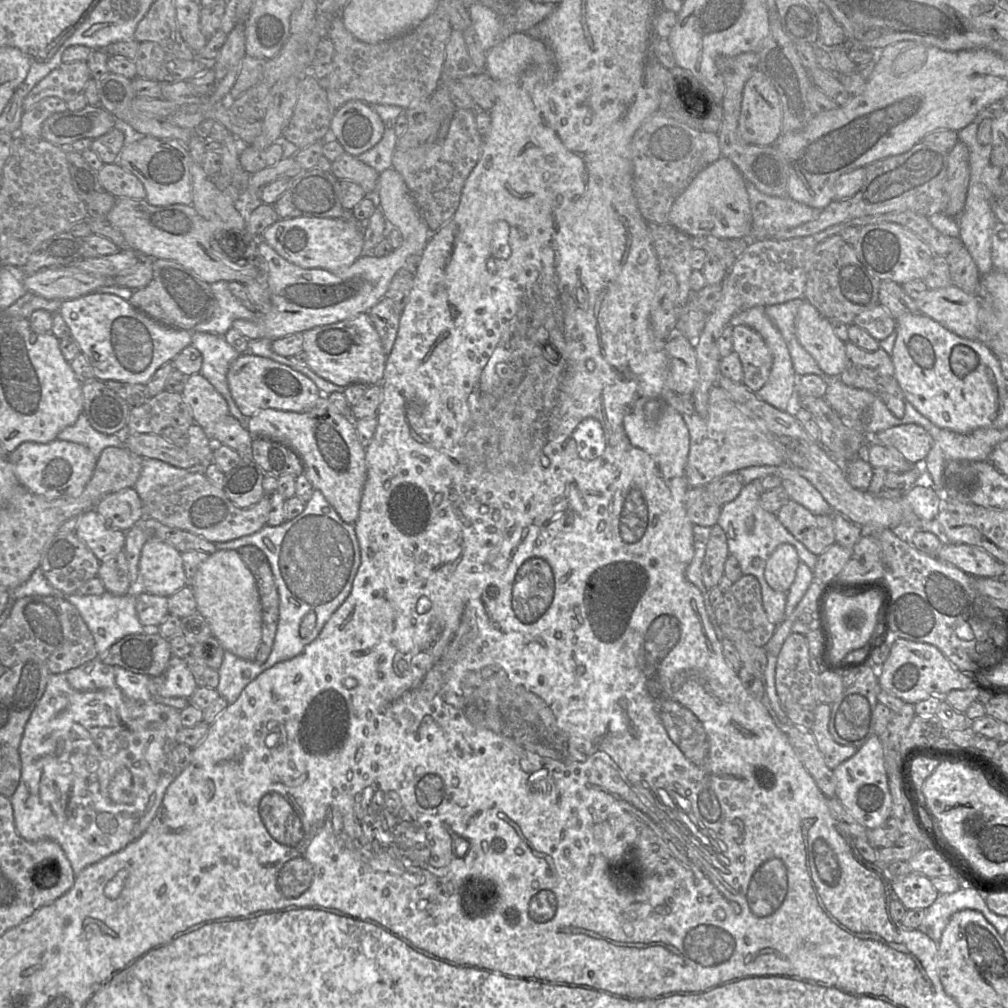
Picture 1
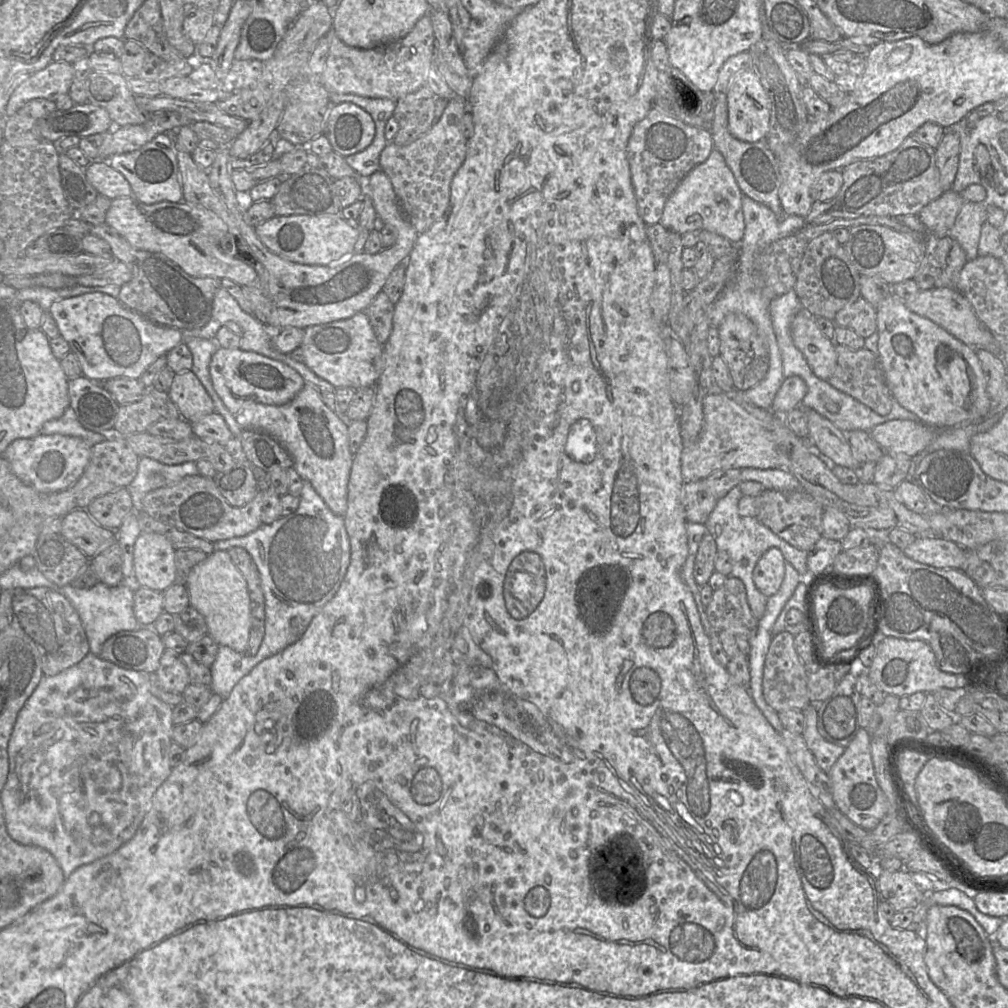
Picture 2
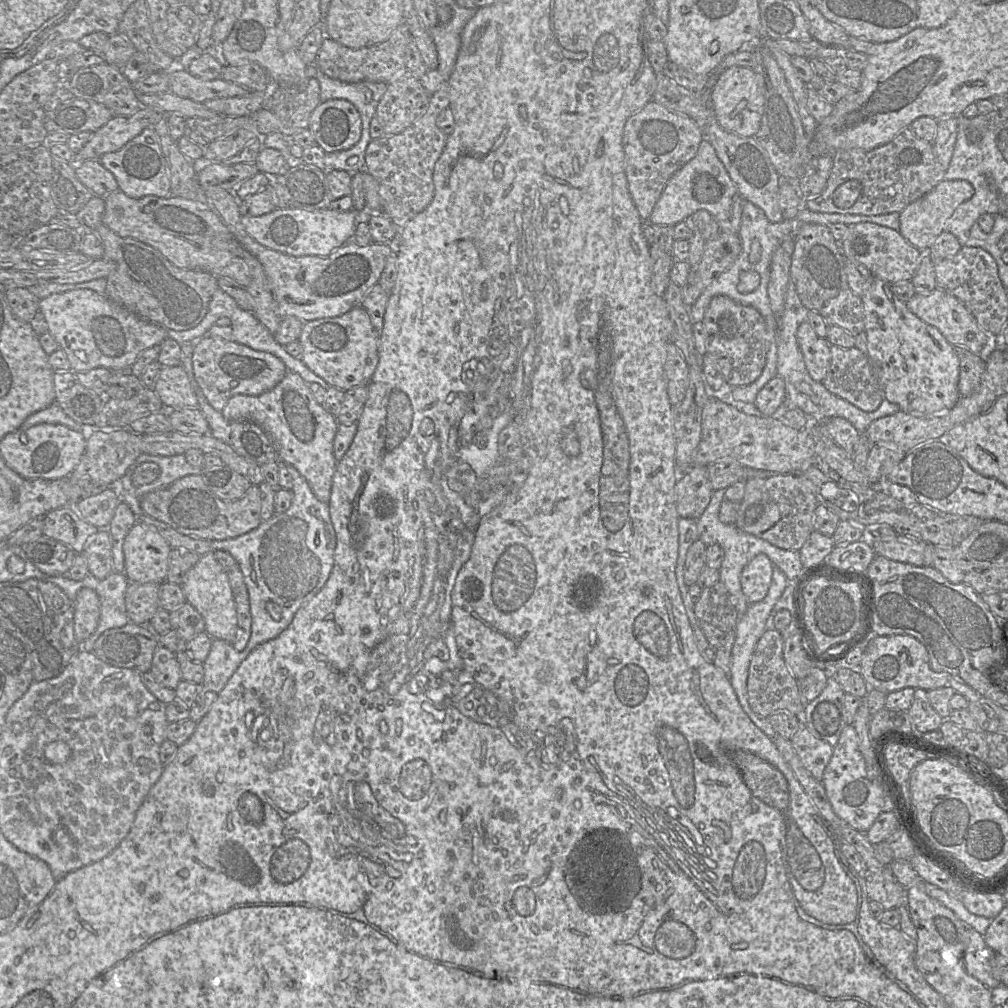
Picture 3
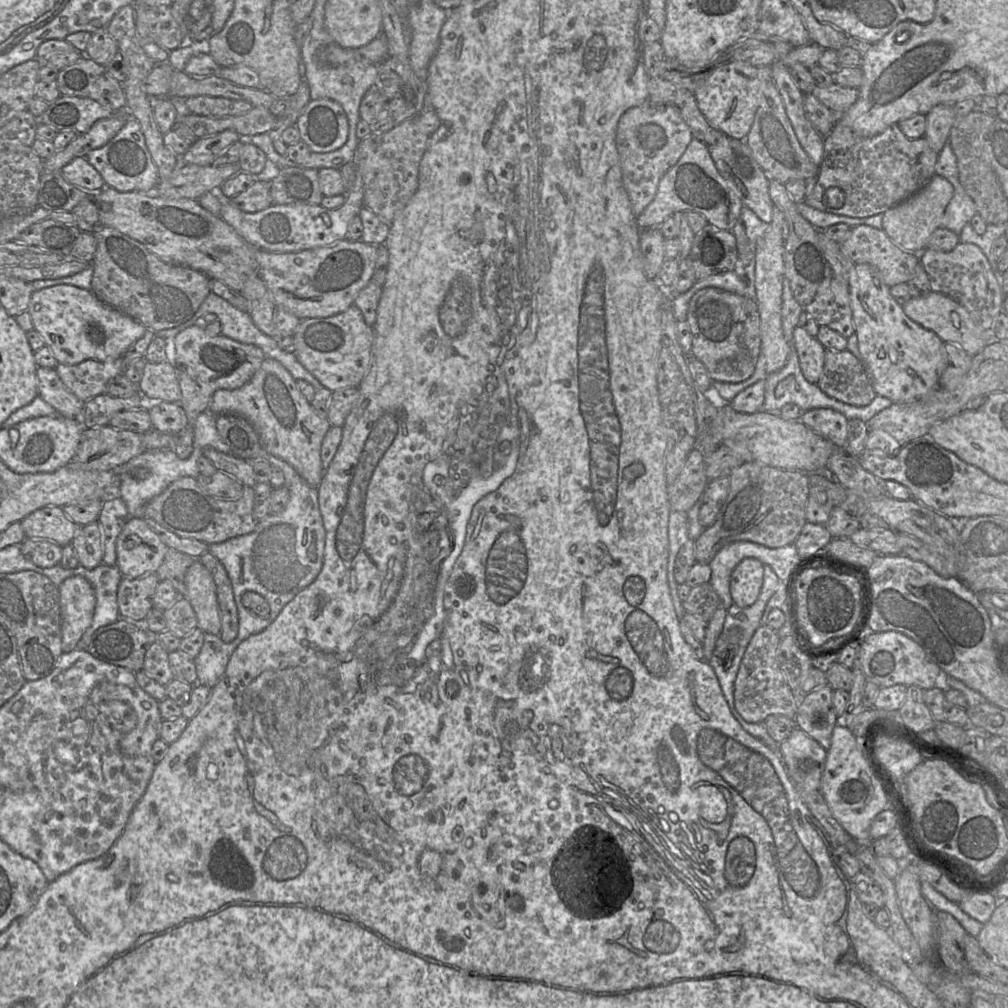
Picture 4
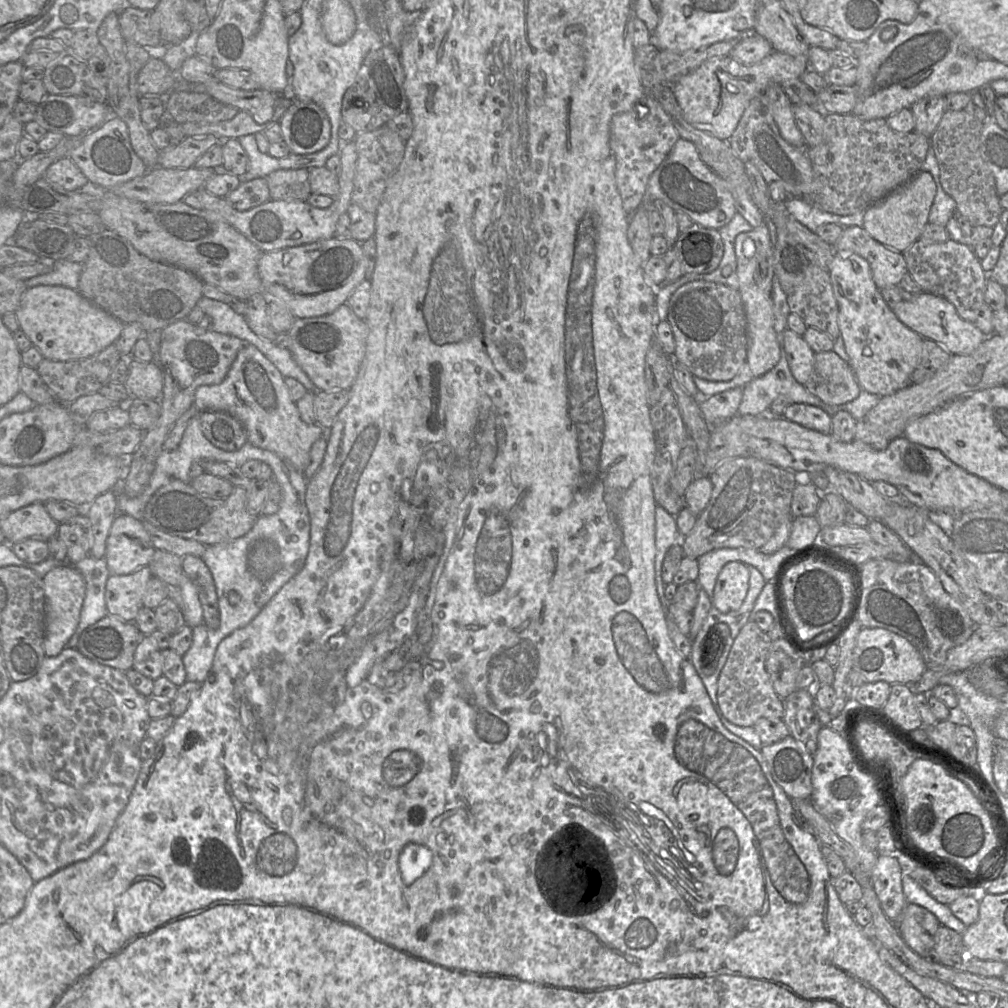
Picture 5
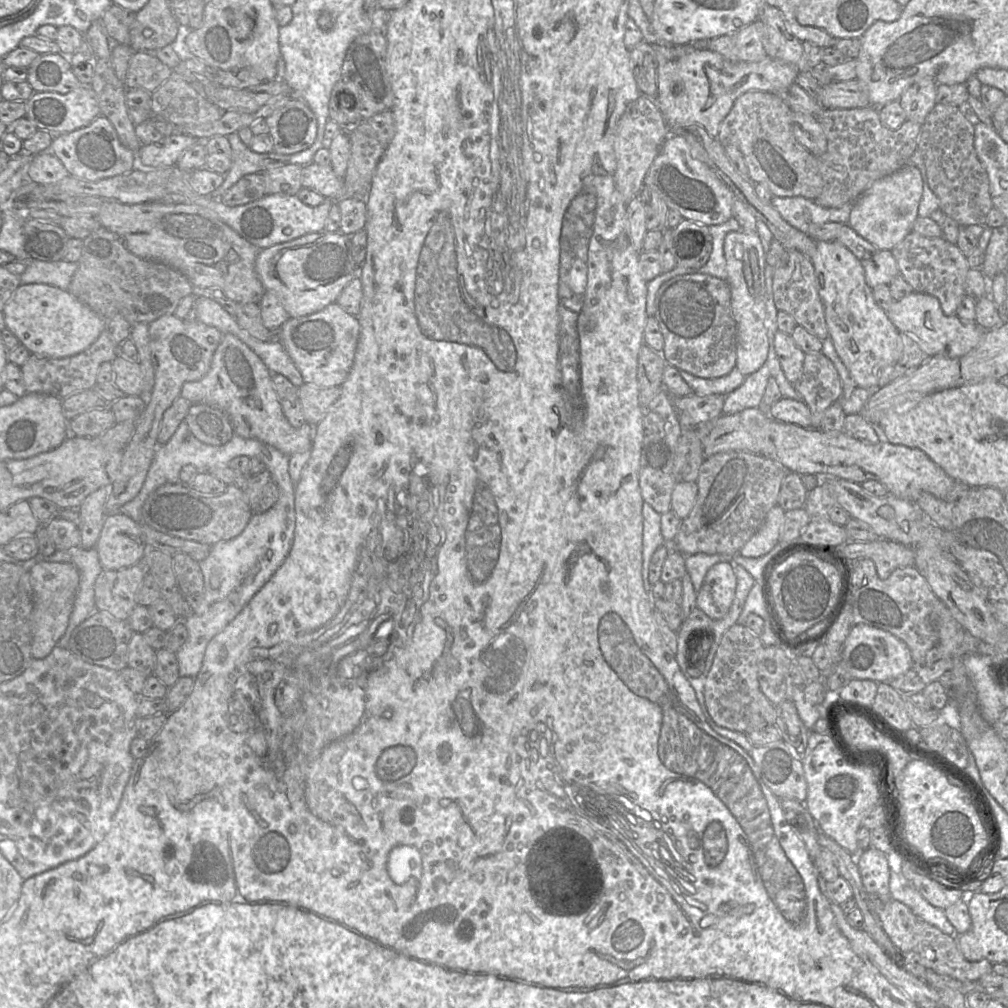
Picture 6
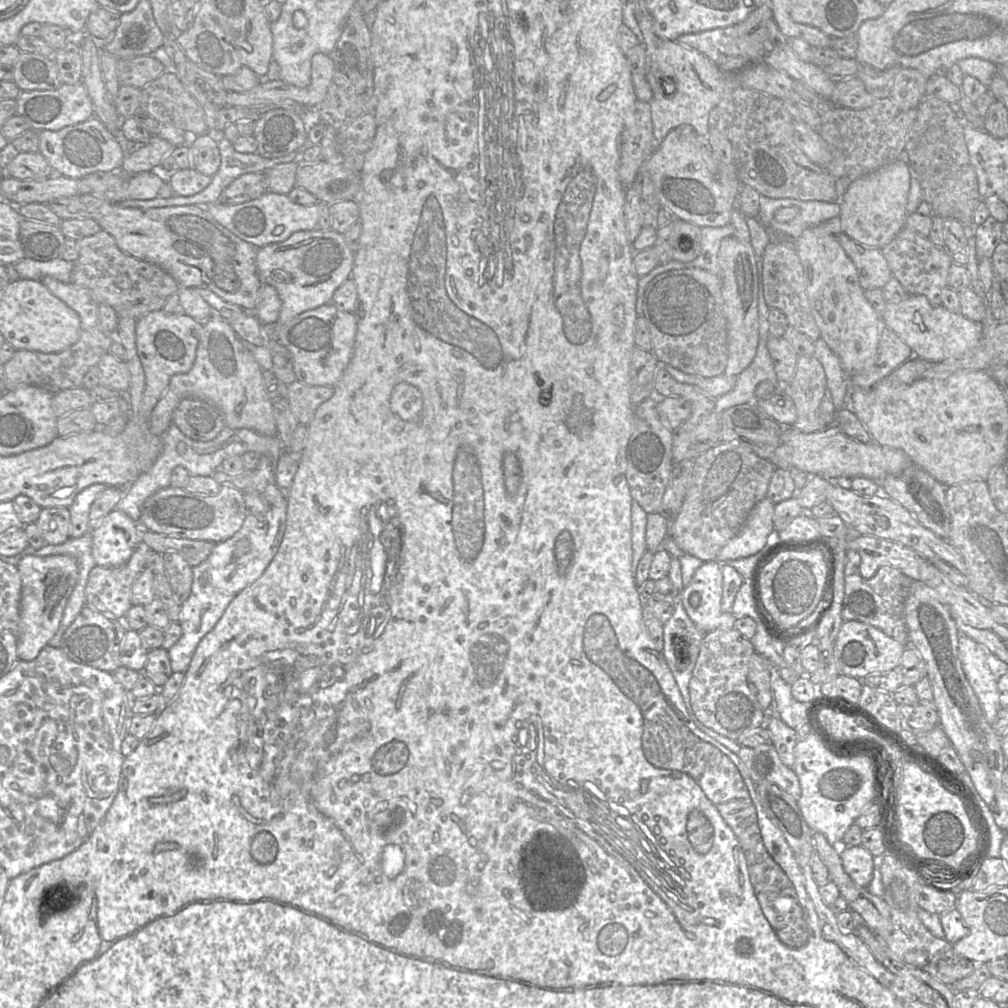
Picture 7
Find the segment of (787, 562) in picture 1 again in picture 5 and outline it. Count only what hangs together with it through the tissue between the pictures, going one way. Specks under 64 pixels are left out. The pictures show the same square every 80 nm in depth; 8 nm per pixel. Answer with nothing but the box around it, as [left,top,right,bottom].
[711,562,749,613]

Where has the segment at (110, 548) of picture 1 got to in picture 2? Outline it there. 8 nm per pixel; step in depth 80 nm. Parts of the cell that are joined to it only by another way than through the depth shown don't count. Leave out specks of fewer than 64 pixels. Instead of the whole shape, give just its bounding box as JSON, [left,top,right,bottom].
[60,509,117,558]

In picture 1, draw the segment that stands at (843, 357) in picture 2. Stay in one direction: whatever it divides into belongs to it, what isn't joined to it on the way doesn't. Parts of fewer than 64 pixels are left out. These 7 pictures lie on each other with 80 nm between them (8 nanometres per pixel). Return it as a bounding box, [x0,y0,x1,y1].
[838,341,906,418]

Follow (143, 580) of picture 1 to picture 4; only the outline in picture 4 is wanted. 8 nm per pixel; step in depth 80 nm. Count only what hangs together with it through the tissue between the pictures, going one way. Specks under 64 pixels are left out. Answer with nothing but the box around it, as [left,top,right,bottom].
[116,517,168,578]

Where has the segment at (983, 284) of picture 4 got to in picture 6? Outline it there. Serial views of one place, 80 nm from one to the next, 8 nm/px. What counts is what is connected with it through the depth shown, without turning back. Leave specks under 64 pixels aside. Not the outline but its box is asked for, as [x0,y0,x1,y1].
[891,232,971,315]

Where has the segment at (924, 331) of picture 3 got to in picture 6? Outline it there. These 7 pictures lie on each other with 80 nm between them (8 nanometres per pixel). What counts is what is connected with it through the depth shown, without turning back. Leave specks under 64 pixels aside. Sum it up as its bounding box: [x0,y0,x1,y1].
[811,241,901,390]

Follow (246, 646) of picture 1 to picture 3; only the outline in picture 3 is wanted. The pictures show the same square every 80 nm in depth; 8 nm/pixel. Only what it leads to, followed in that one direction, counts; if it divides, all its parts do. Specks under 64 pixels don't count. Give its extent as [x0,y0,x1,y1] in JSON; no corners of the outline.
[181,551,238,643]

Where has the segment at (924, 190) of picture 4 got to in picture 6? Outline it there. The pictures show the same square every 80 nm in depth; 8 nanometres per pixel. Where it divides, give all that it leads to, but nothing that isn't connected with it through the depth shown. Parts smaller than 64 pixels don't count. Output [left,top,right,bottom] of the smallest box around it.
[847,164,923,251]

